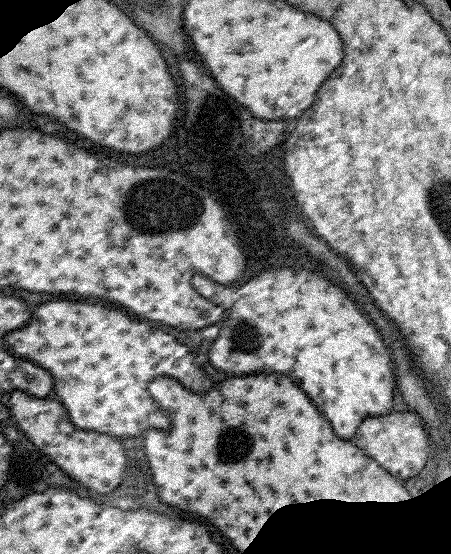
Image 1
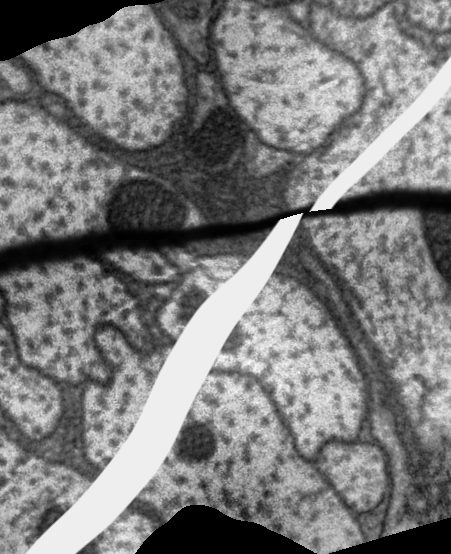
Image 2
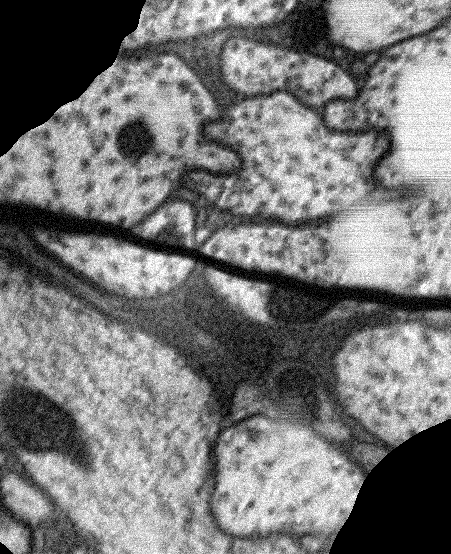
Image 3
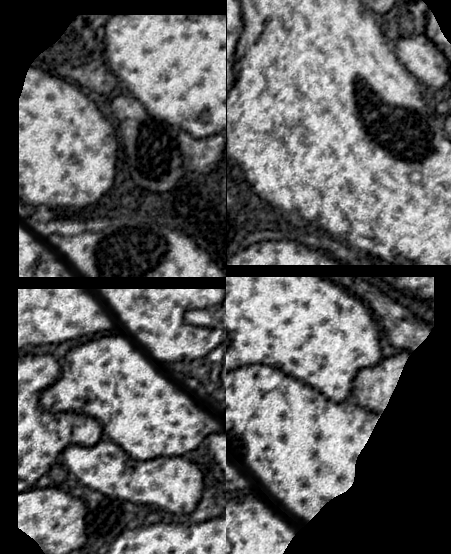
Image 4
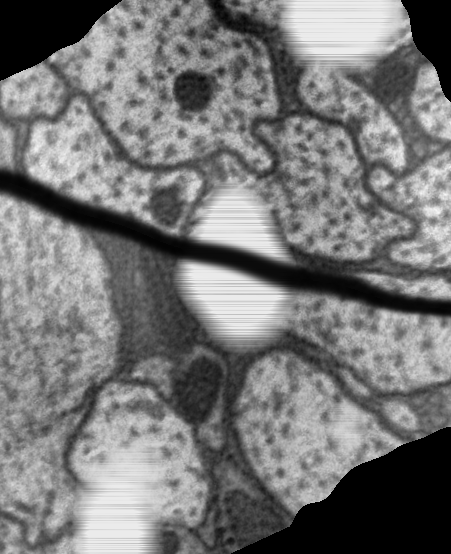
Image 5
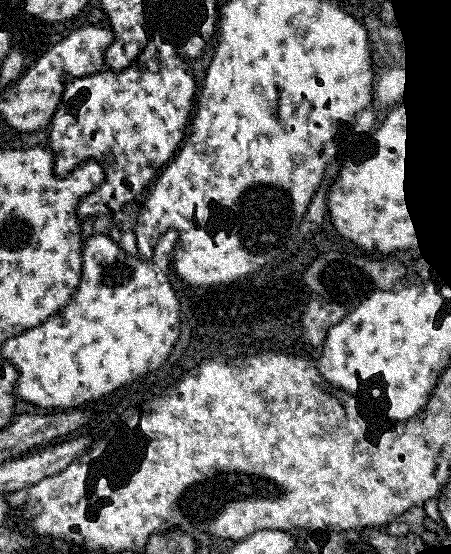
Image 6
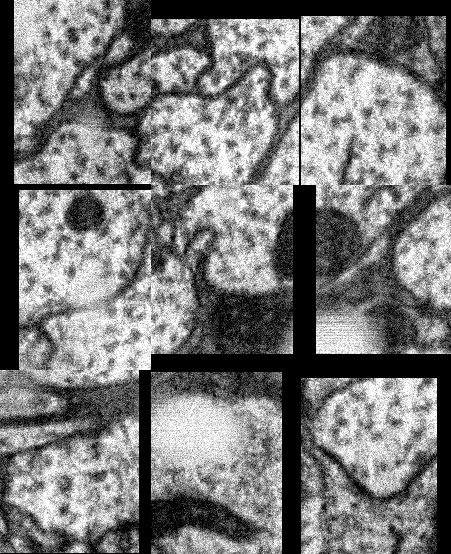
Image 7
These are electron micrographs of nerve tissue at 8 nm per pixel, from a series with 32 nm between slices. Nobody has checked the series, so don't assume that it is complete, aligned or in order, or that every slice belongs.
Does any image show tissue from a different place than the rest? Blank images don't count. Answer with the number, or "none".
none

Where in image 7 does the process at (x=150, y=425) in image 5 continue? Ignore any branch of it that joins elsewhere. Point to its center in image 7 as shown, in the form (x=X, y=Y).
(x=383, y=429)

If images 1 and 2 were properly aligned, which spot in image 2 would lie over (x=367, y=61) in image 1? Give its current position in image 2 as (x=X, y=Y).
(x=386, y=114)

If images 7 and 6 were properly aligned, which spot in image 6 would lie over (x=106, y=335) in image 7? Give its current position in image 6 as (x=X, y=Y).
(x=68, y=344)

